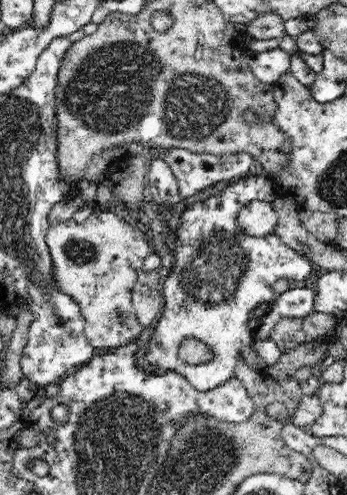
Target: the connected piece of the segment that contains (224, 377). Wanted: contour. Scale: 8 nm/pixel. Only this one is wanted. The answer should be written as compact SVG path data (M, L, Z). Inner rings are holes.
M252 175L219 187L205 202L193 202L183 210L181 224L178 226L178 240L177 236L169 236L169 242L173 242L174 268L165 278L163 290L165 305L160 313L161 320L155 326L149 342L151 350L145 356L153 368L179 373L201 392L227 382L235 374L237 364L235 356L243 346L251 346L261 318L269 312L276 301L273 284L279 278L288 278L294 284L302 284L309 278L312 267L308 258L285 245L274 232L264 237L249 237L244 236L243 229L237 225L237 214L245 205L249 205L249 202L253 200L272 202L276 198L276 185L269 176ZM189 336L198 338L213 351L213 358L208 363L192 365L179 358L179 346Z

